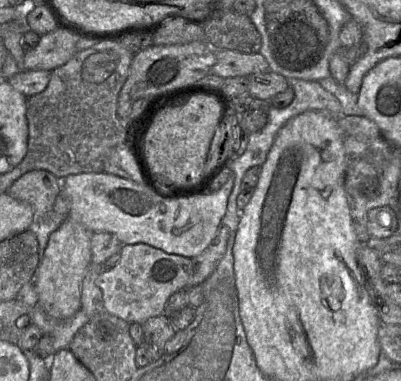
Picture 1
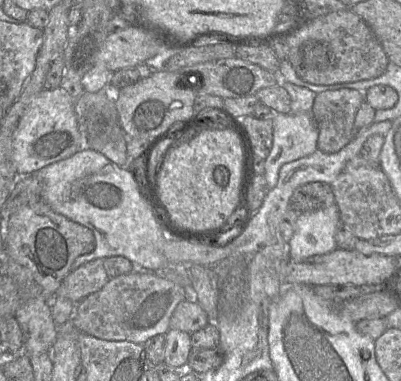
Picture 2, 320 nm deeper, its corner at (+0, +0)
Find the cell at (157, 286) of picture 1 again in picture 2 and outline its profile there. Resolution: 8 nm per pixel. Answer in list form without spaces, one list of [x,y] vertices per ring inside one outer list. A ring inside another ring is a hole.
[[[136,268],[132,272],[110,278],[105,286],[74,307],[72,322],[84,334],[107,341],[129,341],[143,345],[156,335],[165,335],[177,305],[188,298],[184,287],[157,276],[154,271]]]

